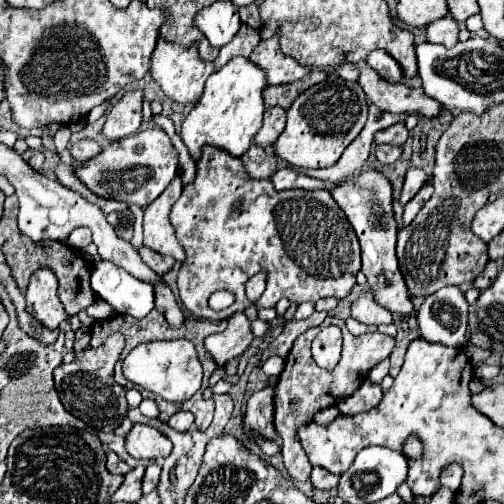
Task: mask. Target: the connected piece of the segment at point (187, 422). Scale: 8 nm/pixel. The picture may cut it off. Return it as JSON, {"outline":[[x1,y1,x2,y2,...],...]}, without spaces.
{"outline":[[179,410,179,412,175,412,171,418,169,418,169,426,171,428,175,428,175,430,189,430,191,426,193,426,193,420,195,420,195,416,189,412,189,410]]}

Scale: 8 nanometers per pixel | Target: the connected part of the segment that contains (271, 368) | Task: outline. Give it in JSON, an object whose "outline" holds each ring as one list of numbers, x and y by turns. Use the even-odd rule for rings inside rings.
{"outline":[[273,356,273,358,269,358,269,360,261,366,261,370,263,370,267,376,279,376,279,372,283,370,283,366,285,366,285,360,279,358,279,356]]}

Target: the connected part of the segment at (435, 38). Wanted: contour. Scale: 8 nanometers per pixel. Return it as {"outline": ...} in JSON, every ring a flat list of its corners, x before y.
{"outline":[[451,16,439,18,427,26,427,40,433,44,445,44,445,46,455,46,457,44,457,22]]}

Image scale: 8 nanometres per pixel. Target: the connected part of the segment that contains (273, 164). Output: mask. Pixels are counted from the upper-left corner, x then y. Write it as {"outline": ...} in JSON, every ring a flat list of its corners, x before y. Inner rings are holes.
{"outline":[[251,146,247,150,247,172,251,178,257,178,257,180,265,180,265,178,271,178,277,170,277,158,273,154,269,154,265,148,261,146]]}

